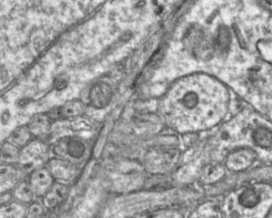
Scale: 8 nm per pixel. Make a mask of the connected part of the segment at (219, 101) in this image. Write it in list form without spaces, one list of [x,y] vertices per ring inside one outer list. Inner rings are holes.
[[[194,73],[174,81],[167,92],[154,102],[154,110],[165,123],[166,130],[182,135],[216,129],[227,118],[231,90],[217,78]]]

